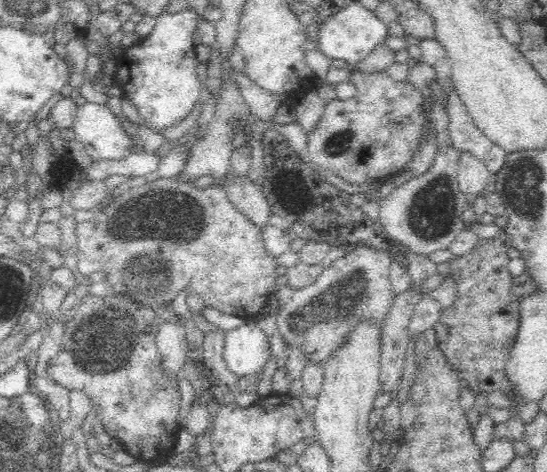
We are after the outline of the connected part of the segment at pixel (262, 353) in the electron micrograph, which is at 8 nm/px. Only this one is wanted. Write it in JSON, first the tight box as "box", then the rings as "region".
{"box":[221,321,271,377],"region":[[[247,321],[237,329],[223,331],[223,339],[221,353],[229,371],[237,373],[239,377],[257,375],[263,371],[271,343],[255,323]]]}

